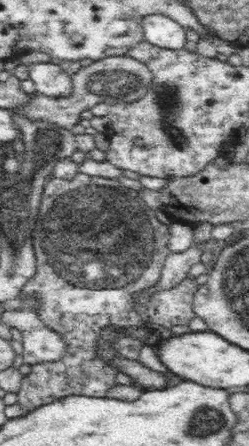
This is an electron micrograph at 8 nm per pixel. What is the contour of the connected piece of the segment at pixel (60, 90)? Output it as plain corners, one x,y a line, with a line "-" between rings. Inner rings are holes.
58,61
30,64
28,74
35,84
36,93
62,98
72,90
71,76
60,68

